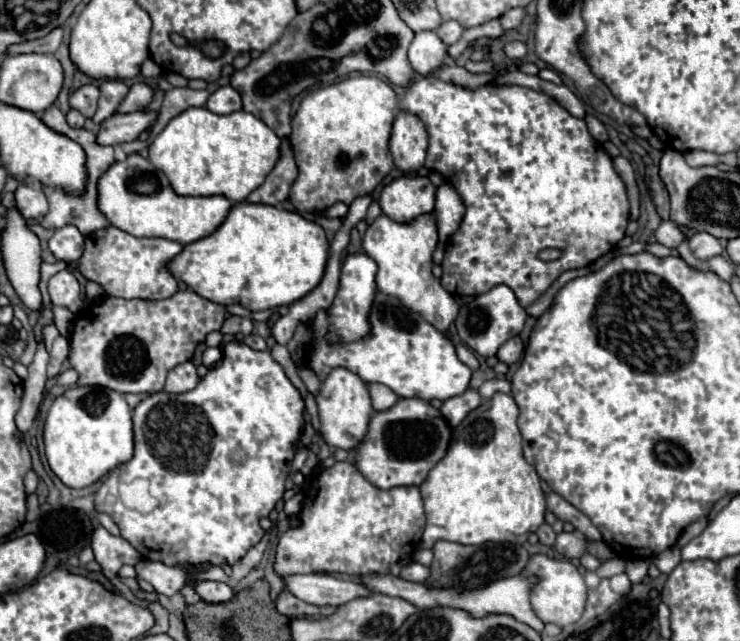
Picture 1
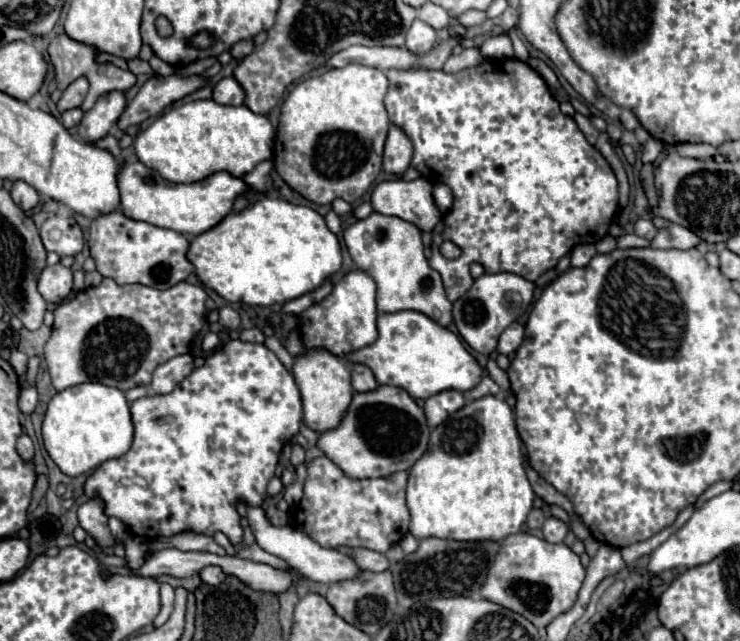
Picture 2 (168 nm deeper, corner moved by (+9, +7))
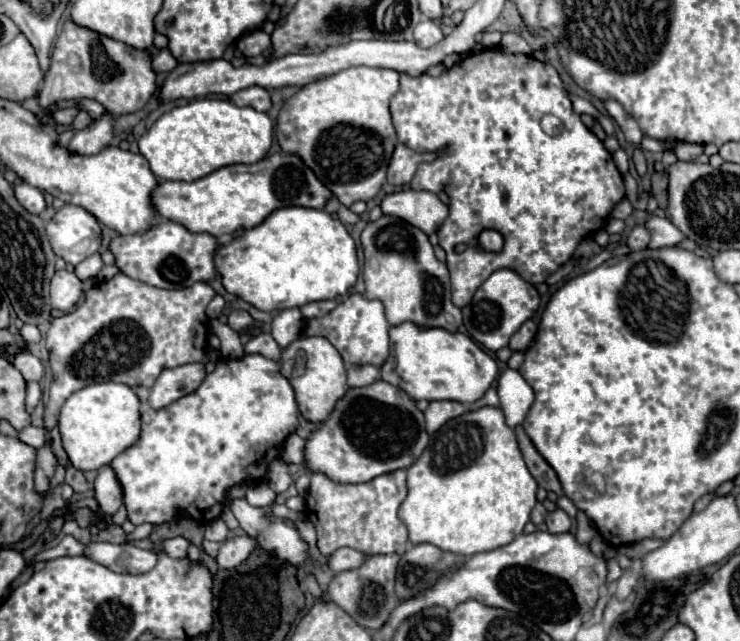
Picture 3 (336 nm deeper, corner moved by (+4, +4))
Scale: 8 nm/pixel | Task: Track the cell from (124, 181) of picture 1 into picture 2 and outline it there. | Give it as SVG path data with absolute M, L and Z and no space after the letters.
M127 160L121 164L117 184L121 192L121 212L125 212L125 216L131 220L145 220L159 228L169 228L185 236L197 236L219 224L231 212L235 198L247 192L245 182L227 172L211 174L209 178L193 184L173 184L139 160Z

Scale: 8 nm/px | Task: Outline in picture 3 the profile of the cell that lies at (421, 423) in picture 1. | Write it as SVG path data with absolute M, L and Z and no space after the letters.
M378 381L370 387L348 389L332 413L304 445L304 465L310 473L324 473L336 483L366 483L378 475L408 469L426 449L424 415L398 387Z

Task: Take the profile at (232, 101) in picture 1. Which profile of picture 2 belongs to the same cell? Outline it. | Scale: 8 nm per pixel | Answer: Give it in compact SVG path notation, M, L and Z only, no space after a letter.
M221 78L215 86L213 86L213 100L217 104L229 104L229 106L241 106L243 104L243 90L237 84L235 78Z

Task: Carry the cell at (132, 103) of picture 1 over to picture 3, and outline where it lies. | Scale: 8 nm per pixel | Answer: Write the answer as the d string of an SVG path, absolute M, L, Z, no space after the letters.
M104 115L98 121L94 121L90 127L76 131L68 145L68 151L76 155L94 155L102 151L112 141L112 125L114 125L114 117Z

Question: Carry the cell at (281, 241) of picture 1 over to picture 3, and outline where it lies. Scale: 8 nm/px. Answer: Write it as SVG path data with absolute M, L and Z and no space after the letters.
M306 207L276 209L264 223L220 245L214 257L224 287L260 311L282 311L312 301L338 299L358 279L356 243L328 211Z

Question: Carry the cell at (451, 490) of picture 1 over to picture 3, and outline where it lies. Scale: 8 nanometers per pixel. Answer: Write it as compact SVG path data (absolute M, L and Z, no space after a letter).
M482 407L468 411L446 425L442 425L432 437L426 451L408 467L408 495L400 505L398 517L408 529L408 539L418 543L432 543L442 551L458 555L474 555L482 551L494 551L514 541L530 519L530 511L536 505L536 479L530 475L514 429L504 421L504 413L498 407Z

